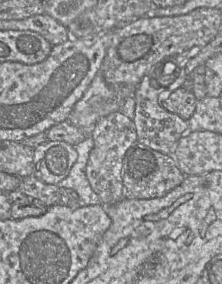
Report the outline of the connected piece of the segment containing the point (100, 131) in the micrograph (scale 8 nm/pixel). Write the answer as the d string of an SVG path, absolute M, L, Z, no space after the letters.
M119 111L110 113L96 123L91 131L91 138L93 148L86 165L86 177L92 190L100 197L102 204L111 205L124 197L123 159L127 150L137 142L133 121Z

